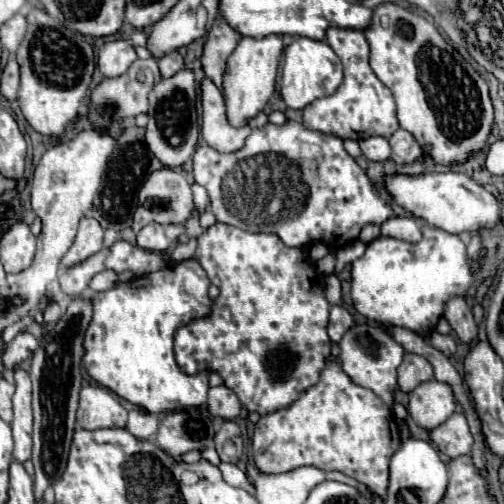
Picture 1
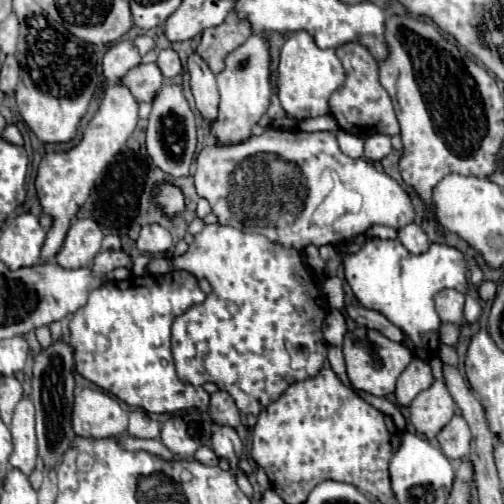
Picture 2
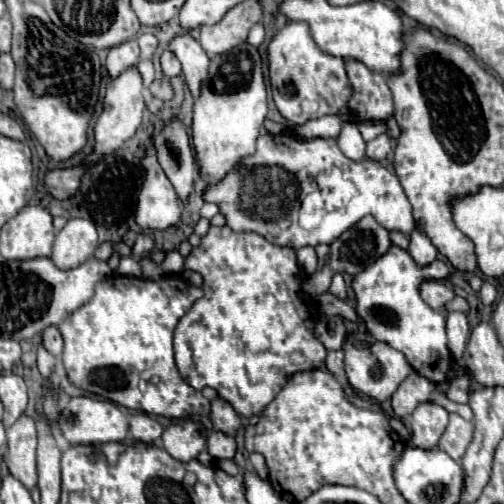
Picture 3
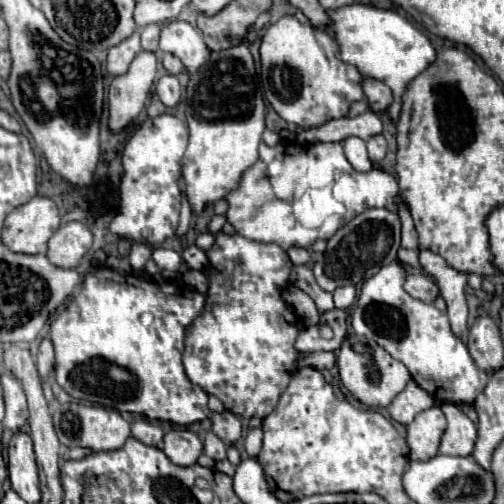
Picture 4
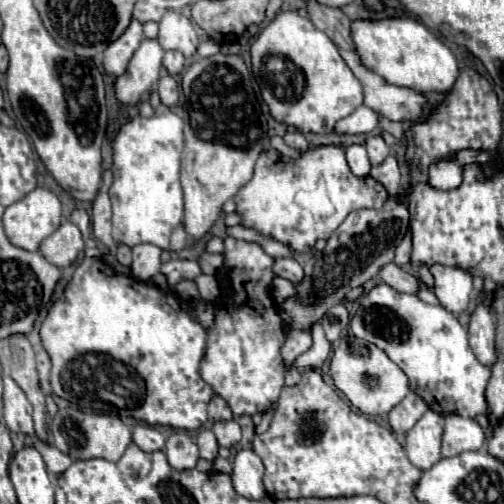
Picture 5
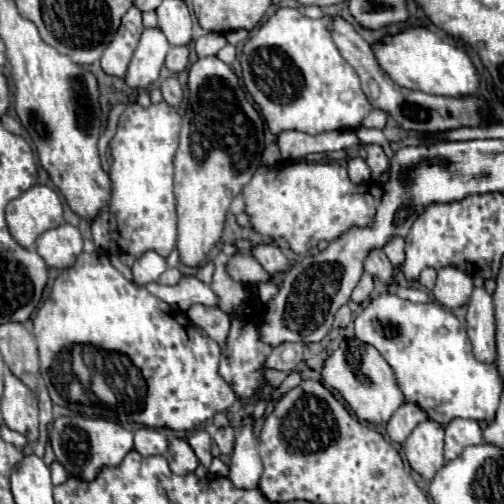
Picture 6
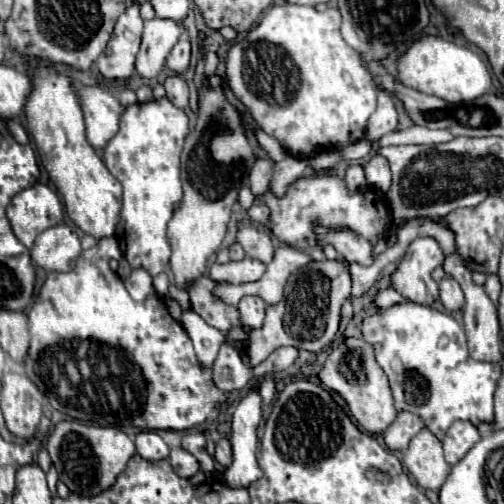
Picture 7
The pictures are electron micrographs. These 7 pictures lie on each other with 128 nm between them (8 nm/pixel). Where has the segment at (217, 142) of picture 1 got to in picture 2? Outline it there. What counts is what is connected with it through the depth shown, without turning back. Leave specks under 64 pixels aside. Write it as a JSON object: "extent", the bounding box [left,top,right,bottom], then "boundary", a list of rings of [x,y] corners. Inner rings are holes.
{"extent":[188,52,218,120],"boundary":[[[192,52],[188,56],[188,66],[190,74],[190,90],[196,100],[196,108],[204,116],[204,120],[214,120],[218,114],[218,88],[216,88],[216,78],[214,72],[204,64],[204,58]]]}

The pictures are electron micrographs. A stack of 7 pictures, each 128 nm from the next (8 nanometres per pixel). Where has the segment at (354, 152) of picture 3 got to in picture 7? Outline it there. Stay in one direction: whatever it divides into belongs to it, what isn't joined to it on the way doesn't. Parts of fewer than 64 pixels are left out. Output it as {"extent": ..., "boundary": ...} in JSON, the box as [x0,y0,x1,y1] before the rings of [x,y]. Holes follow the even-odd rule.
{"extent":[344,166,366,192],"boundary":[[[350,166],[350,168],[346,170],[344,182],[346,182],[346,188],[348,188],[350,192],[358,192],[358,190],[364,190],[364,188],[366,188],[364,168],[362,168],[362,166]]]}

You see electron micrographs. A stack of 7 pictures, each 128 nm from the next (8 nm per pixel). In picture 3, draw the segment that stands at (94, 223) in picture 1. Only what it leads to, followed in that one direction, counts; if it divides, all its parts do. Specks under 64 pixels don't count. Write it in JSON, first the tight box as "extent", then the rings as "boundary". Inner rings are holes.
{"extent":[50,218,98,270],"boundary":[[[72,218],[56,234],[50,258],[62,270],[78,268],[84,260],[88,260],[88,256],[94,254],[96,246],[98,246],[98,234],[94,222],[84,218]]]}

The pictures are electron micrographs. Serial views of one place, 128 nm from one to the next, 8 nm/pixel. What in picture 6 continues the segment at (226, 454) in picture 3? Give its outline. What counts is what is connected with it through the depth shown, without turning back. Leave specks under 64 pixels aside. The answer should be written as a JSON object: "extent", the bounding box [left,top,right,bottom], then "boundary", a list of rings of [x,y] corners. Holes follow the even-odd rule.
{"extent":[186,430,213,468],"boundary":[[[194,430],[190,436],[187,436],[186,442],[192,446],[192,450],[198,456],[200,464],[208,468],[213,460],[211,454],[212,438],[208,436],[208,432],[206,430]]]}

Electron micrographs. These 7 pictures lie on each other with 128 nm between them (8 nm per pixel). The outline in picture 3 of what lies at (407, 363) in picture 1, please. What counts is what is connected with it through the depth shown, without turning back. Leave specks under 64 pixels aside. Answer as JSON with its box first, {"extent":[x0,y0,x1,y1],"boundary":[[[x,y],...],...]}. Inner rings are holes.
{"extent":[392,372,436,418],"boundary":[[[412,372],[412,374],[400,384],[400,388],[398,388],[398,390],[394,392],[394,396],[392,396],[392,410],[394,410],[394,414],[396,414],[398,418],[410,416],[410,414],[416,410],[418,404],[428,402],[428,398],[430,398],[430,394],[432,394],[434,388],[436,388],[436,386],[434,386],[430,380],[426,380],[426,378],[422,378],[420,374]]]}

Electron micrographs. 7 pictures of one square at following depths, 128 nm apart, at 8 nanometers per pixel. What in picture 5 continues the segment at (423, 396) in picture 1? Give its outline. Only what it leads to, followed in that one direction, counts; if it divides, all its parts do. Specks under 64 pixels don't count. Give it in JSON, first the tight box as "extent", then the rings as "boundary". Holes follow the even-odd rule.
{"extent":[406,410,444,470],"boundary":[[[428,410],[406,434],[406,454],[416,468],[428,470],[442,458],[440,456],[442,432],[444,432],[444,416]]]}

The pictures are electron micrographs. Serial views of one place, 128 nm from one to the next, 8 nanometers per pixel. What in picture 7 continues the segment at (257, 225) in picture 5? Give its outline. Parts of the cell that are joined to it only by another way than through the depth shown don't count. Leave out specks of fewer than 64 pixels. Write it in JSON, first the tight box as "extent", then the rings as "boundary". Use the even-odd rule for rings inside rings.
{"extent":[256,176,392,248],"boundary":[[[312,176],[312,178],[298,178],[284,198],[276,198],[274,194],[266,192],[256,202],[264,202],[270,208],[270,222],[268,228],[274,236],[294,248],[312,248],[316,246],[316,236],[312,226],[318,222],[334,222],[336,228],[352,230],[364,236],[370,244],[376,244],[378,238],[384,238],[392,226],[388,204],[383,192],[364,188],[362,192],[350,194],[344,182],[336,176]]]}

